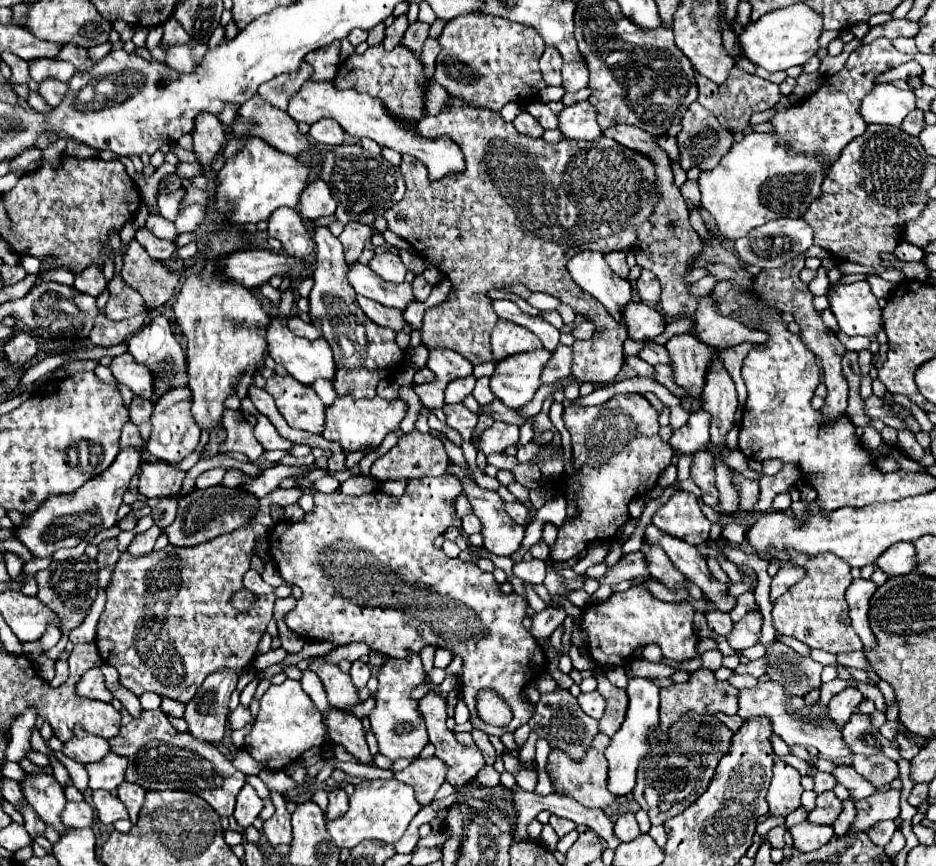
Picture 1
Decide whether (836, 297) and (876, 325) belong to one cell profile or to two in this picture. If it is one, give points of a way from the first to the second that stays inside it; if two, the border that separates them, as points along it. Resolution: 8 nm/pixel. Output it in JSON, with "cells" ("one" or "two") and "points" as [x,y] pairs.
{"cells":"one","points":[[857,311]]}

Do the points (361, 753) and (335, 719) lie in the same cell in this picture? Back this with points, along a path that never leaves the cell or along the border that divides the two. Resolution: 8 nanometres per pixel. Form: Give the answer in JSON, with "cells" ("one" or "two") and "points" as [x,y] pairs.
{"cells":"one","points":[[345,735]]}

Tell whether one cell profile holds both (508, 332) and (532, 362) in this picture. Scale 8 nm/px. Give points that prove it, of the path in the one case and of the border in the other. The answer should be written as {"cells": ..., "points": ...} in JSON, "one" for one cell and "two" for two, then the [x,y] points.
{"cells":"two","points":[[496,364],[498,364],[498,362],[504,361],[505,359],[507,359],[507,357],[512,357],[513,355],[519,353],[531,352],[543,348]]}

